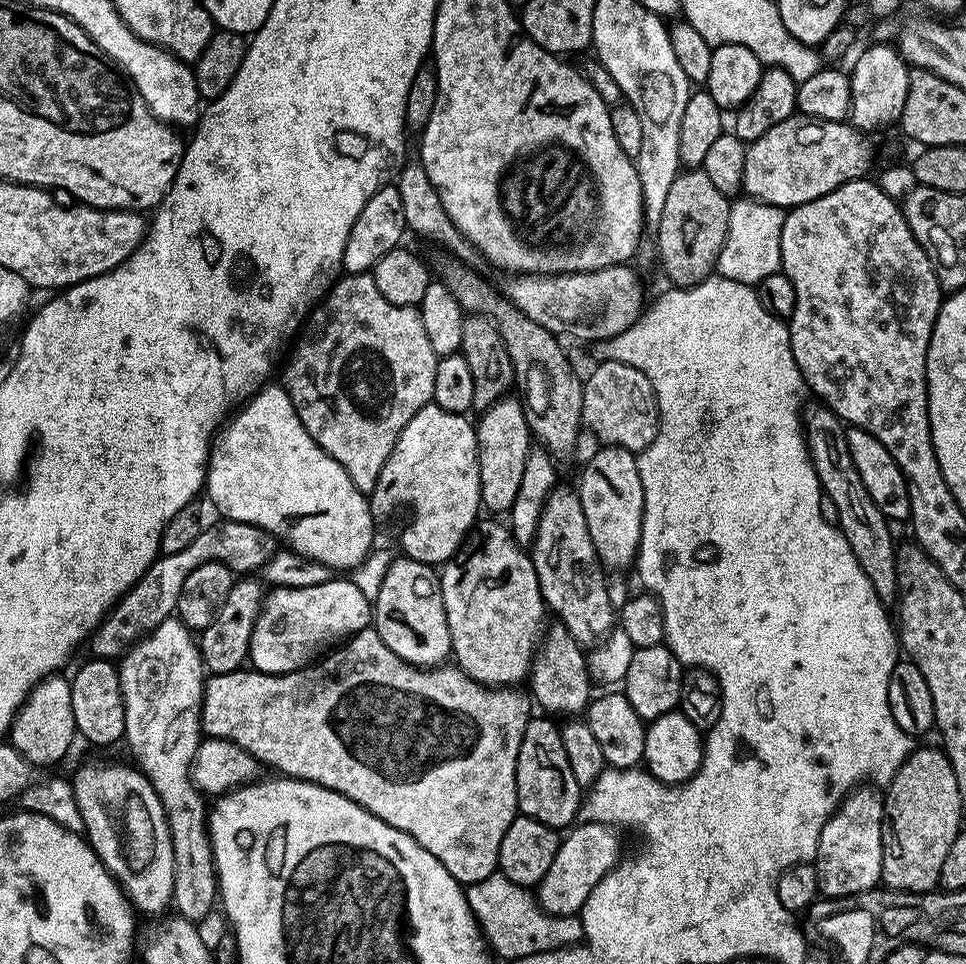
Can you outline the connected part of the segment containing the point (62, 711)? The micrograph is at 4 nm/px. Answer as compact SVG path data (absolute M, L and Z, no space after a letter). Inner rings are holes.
M53 674L39 680L28 695L24 698L22 707L16 709L16 716L12 720L10 729L10 743L18 750L33 766L40 764L54 764L62 759L72 744L72 739L77 739L76 723L74 722L74 710L72 709L72 685L69 677L64 674Z

